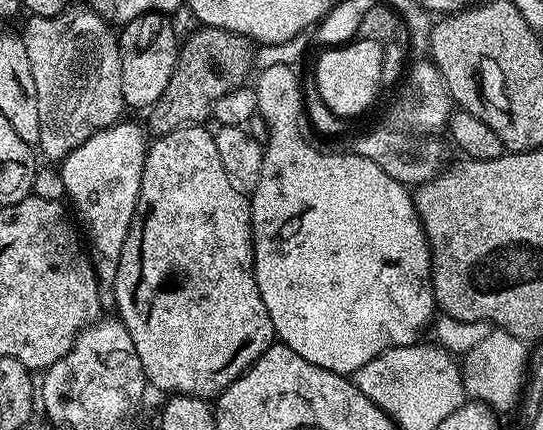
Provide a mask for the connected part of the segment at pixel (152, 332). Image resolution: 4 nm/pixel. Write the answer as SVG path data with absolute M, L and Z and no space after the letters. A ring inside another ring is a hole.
M188 124L184 128L173 128L171 132L165 132L163 136L157 137L147 147L139 198L135 204L131 228L127 232L127 237L124 238L112 298L114 298L115 306L118 307L117 319L121 320L128 334L132 334L132 346L136 346L136 354L140 354L140 366L144 366L144 374L153 387L155 384L160 391L166 392L165 394L214 398L229 384L239 380L257 362L260 354L264 354L264 350L275 343L276 337L272 318L268 318L264 298L260 298L260 290L256 286L254 277L254 234L250 230L250 202L247 193L235 190L228 174L224 174L220 154L216 154L214 132L208 129L209 127L201 124Z

